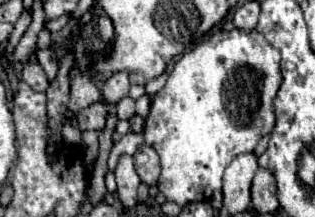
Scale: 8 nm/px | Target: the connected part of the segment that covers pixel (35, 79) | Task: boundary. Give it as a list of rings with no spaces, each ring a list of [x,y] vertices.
[[[33,61],[23,65],[23,81],[29,87],[33,87],[33,91],[47,91],[47,87],[49,87],[45,71],[41,69],[39,63],[33,63]]]

